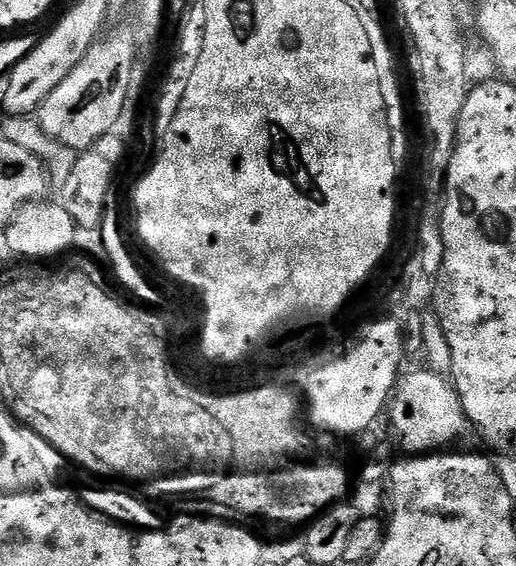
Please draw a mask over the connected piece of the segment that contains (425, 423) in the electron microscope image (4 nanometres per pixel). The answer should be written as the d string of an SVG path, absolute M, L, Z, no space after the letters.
M423 371L401 375L390 397L392 428L408 454L435 454L451 449L470 432L468 415L456 393L456 385L447 375Z

